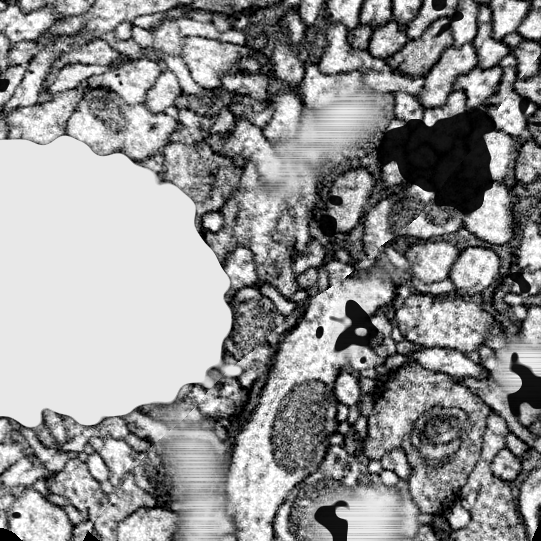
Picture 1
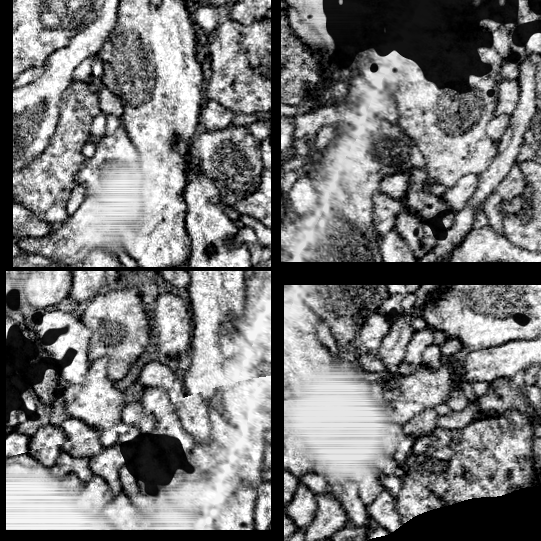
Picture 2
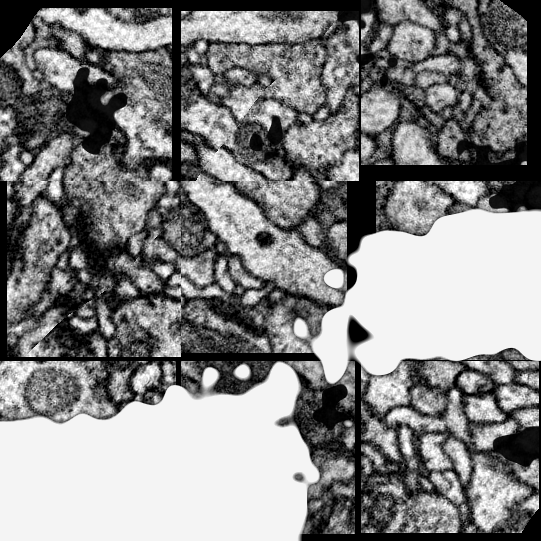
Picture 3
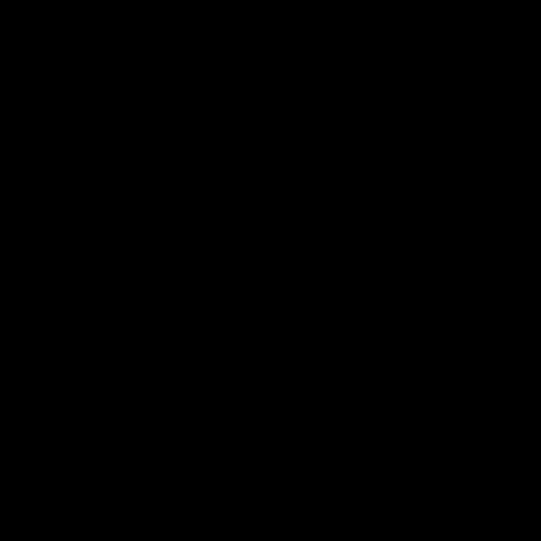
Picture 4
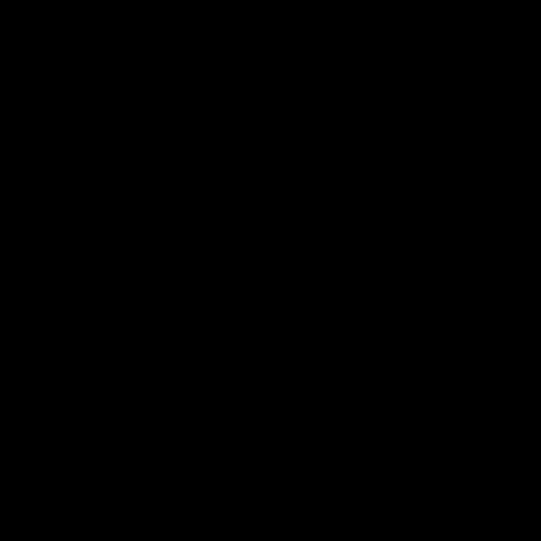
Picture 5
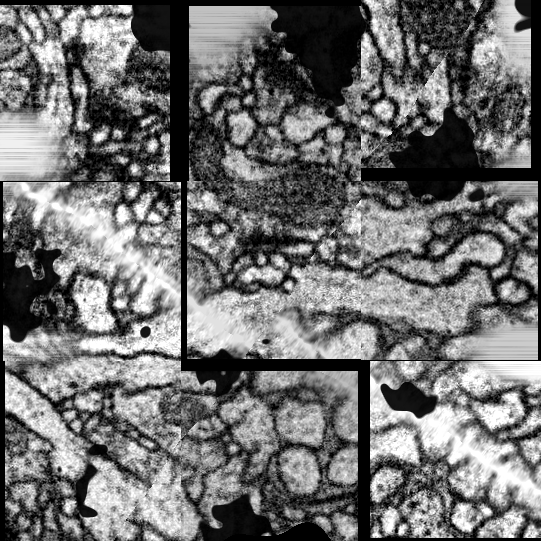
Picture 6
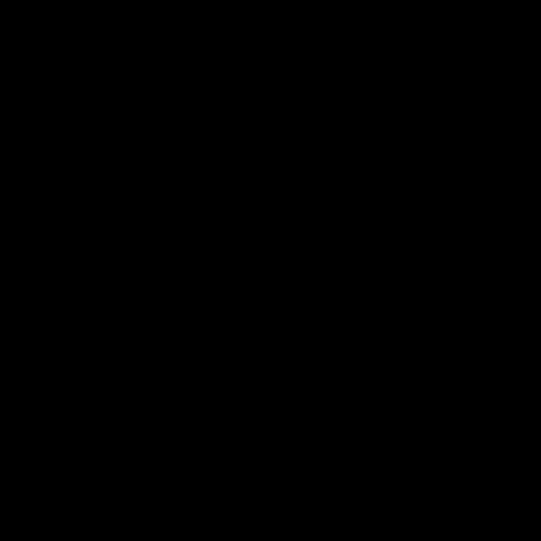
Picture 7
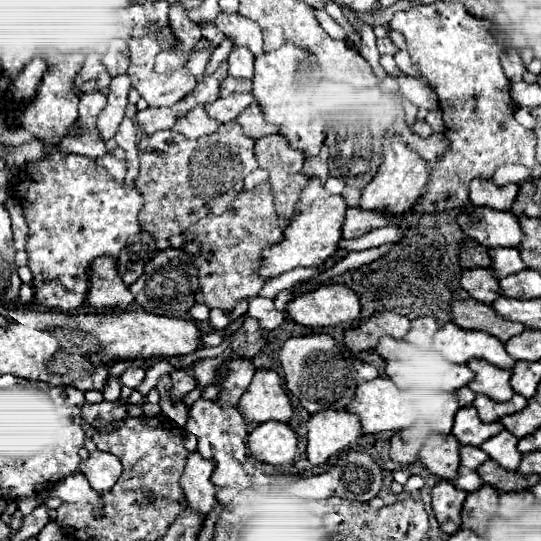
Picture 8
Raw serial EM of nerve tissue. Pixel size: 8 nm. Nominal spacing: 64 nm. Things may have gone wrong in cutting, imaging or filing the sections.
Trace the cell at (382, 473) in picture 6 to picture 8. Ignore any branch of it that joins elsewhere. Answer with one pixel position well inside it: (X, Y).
(406, 445)

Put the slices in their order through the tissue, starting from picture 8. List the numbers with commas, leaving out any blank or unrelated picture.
8, 1, 2, 3, 6

